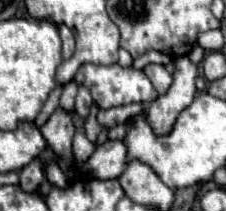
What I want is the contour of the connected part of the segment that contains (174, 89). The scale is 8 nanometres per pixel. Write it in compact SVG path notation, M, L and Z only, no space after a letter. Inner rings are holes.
M187 56L175 58L177 70L173 72L173 84L165 96L159 96L149 104L147 122L151 124L157 136L169 134L177 116L193 102L195 96L195 78L197 66L189 62Z

